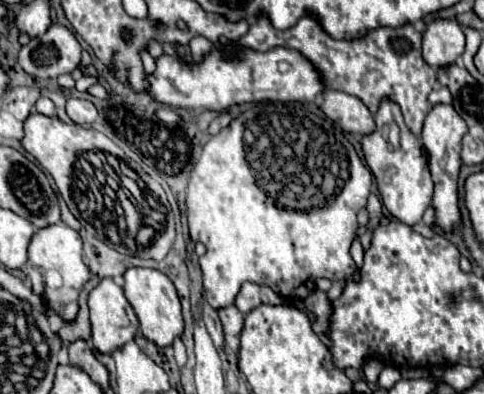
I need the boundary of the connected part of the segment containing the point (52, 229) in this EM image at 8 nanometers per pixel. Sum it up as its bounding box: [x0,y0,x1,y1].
[25,221,89,319]

